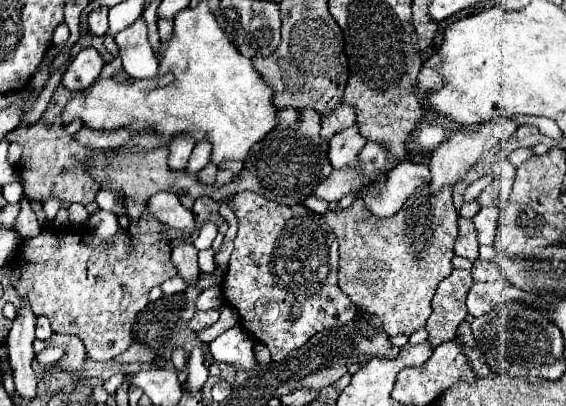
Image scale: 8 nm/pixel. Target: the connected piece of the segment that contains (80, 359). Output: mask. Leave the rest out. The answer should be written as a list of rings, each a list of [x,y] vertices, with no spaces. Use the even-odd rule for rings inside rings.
[[[53,335],[47,343],[63,349],[63,357],[57,361],[59,371],[69,373],[69,375],[77,375],[77,373],[83,369],[85,359],[87,359],[87,353],[85,353],[85,345],[83,345],[83,341],[79,341],[77,337]]]

